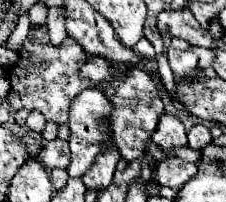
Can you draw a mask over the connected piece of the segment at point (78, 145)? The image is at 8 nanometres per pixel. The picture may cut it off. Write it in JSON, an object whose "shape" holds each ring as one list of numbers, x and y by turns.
{"shape":[[85,88,79,92,69,108,69,128,71,128,71,138,69,138,69,148,71,148,71,164,67,168,71,178,81,178,95,162,95,156,101,154,103,150,117,150,111,130,109,130,109,116,113,112,113,104,107,98,105,92,99,88]]}

